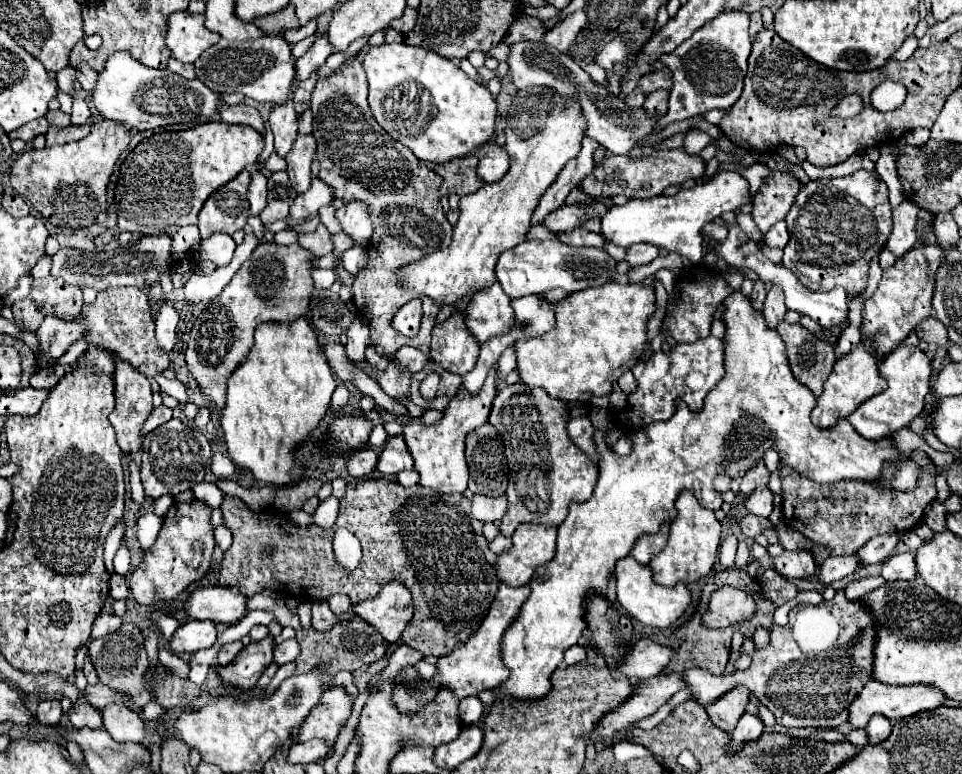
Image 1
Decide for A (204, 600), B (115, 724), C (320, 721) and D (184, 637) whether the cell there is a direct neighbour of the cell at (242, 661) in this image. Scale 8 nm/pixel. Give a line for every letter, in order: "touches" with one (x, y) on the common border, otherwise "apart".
A: apart
B: apart
C: apart
D: apart

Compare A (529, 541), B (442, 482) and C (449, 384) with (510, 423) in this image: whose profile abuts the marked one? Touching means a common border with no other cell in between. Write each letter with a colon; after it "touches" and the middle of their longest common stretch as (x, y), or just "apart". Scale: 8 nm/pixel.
A: touches (532, 522)
B: touches (490, 407)
C: apart

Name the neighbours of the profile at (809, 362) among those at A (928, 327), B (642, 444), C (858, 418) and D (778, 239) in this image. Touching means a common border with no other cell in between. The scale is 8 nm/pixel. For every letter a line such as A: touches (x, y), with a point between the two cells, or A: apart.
A: apart
B: touches (789, 366)
C: apart
D: apart

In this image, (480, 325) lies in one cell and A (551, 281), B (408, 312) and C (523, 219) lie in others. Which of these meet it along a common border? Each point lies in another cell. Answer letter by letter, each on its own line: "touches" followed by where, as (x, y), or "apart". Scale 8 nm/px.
A: touches (504, 290)
B: apart
C: touches (484, 289)

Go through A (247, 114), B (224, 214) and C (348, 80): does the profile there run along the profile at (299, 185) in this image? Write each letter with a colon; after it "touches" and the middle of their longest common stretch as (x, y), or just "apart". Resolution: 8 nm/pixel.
A: apart
B: apart
C: touches (315, 143)

